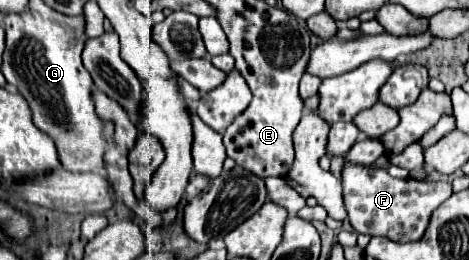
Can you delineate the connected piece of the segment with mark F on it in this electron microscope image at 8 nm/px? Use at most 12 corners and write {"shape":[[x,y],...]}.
{"shape":[[343,164],[357,234],[415,242],[453,188]]}

